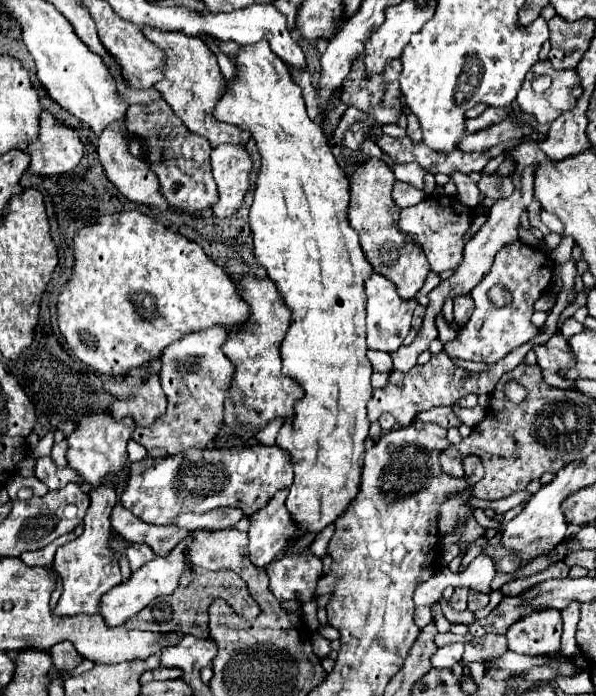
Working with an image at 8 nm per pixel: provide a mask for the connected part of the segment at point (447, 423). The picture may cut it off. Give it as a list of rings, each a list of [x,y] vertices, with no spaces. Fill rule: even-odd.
[[[437,407],[437,409],[429,409],[429,411],[423,411],[417,415],[419,421],[425,421],[425,423],[437,423],[437,425],[443,425],[445,429],[451,429],[451,427],[459,427],[459,419],[453,415],[451,407]]]

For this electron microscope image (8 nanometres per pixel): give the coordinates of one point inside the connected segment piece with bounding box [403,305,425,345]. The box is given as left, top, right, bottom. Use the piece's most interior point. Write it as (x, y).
(420, 311)

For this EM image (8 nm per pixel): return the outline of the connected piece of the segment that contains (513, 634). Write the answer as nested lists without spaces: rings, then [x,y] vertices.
[[[535,609],[515,621],[505,635],[515,653],[549,655],[561,647],[561,627],[559,609]]]

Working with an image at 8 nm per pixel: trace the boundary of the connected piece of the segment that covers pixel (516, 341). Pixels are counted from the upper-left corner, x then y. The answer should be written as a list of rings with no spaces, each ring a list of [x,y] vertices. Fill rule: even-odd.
[[[517,241],[517,245],[511,245],[509,249],[501,249],[501,253],[497,253],[495,263],[491,267],[491,271],[487,273],[487,277],[471,291],[471,297],[475,301],[475,311],[471,315],[471,321],[465,323],[459,329],[459,335],[451,341],[445,343],[445,353],[453,359],[467,359],[467,361],[483,361],[483,363],[497,363],[499,359],[503,359],[507,353],[511,353],[515,347],[531,341],[537,333],[537,327],[531,323],[531,315],[533,315],[533,303],[541,297],[541,293],[549,287],[551,277],[553,277],[553,261],[549,263],[549,257],[543,251],[533,251],[529,245]],[[493,285],[505,285],[513,299],[509,305],[505,305],[503,309],[495,309],[489,299],[487,299],[487,291]]]

